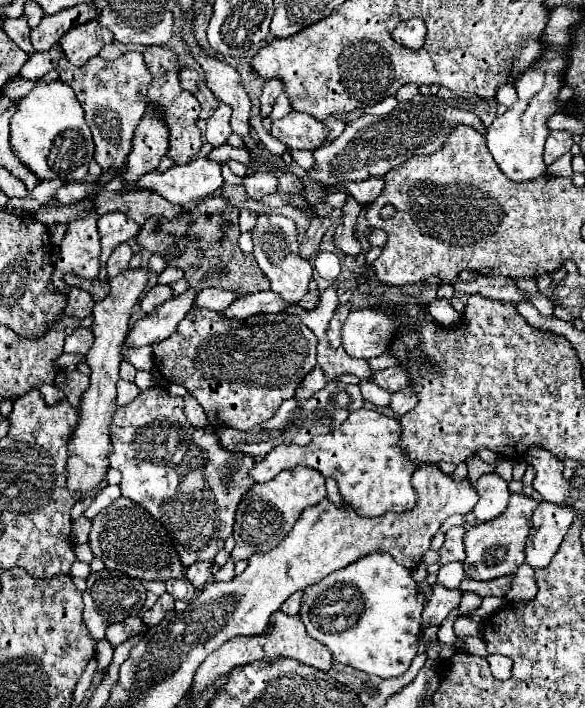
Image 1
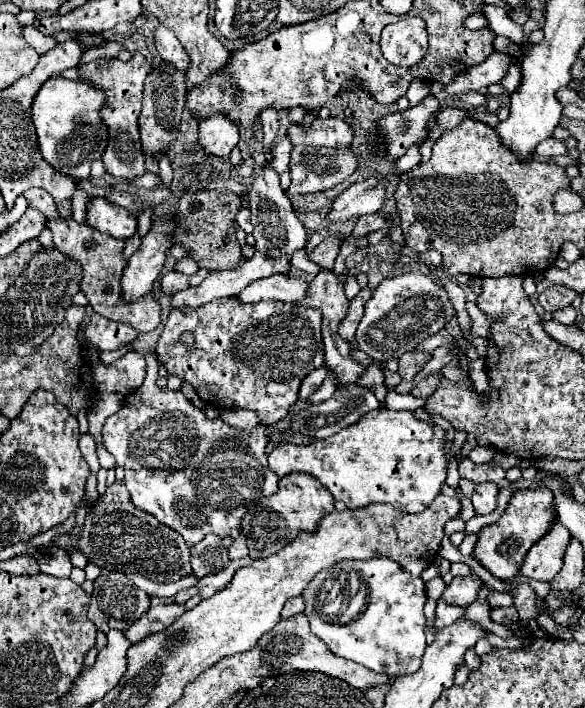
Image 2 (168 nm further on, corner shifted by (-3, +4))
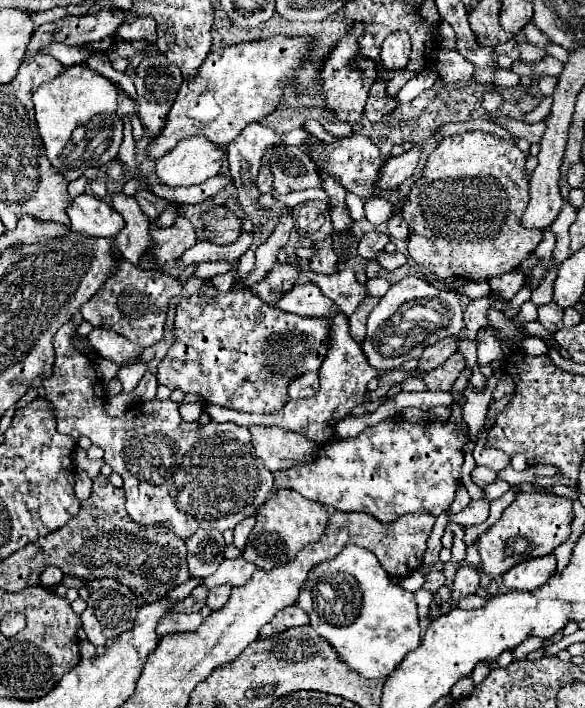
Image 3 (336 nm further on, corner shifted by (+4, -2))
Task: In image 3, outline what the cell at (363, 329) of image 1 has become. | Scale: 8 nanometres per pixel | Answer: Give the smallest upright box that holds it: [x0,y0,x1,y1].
[360,276,464,368]

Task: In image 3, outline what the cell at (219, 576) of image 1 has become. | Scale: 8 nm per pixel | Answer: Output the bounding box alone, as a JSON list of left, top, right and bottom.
[234,516,254,550]

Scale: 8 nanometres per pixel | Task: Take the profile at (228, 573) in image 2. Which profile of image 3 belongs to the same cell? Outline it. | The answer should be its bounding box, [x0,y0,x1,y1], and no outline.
[206,584,230,610]

